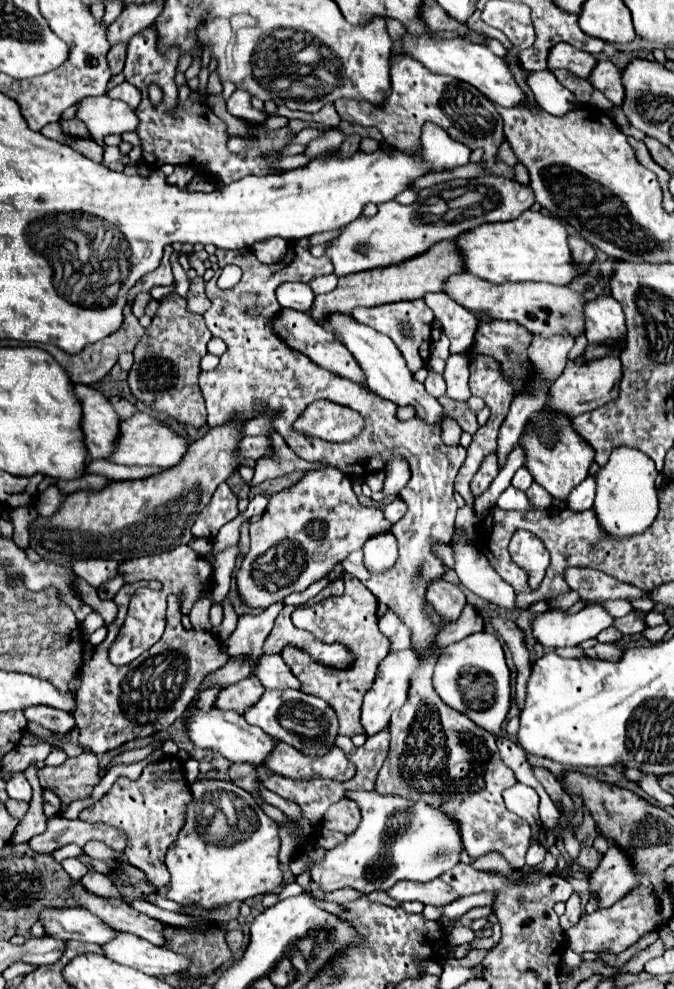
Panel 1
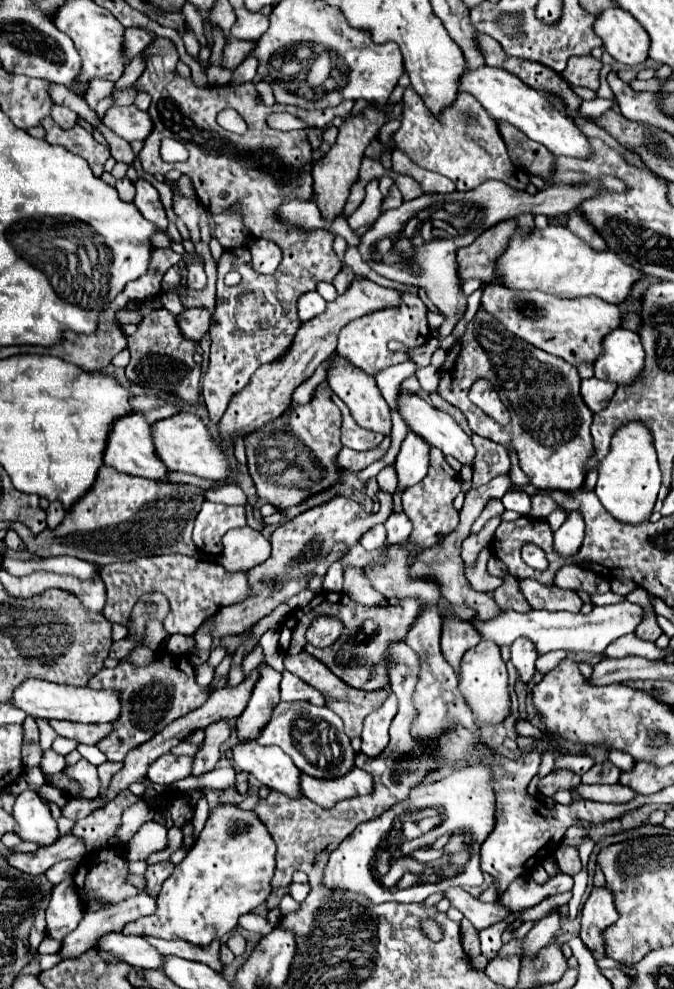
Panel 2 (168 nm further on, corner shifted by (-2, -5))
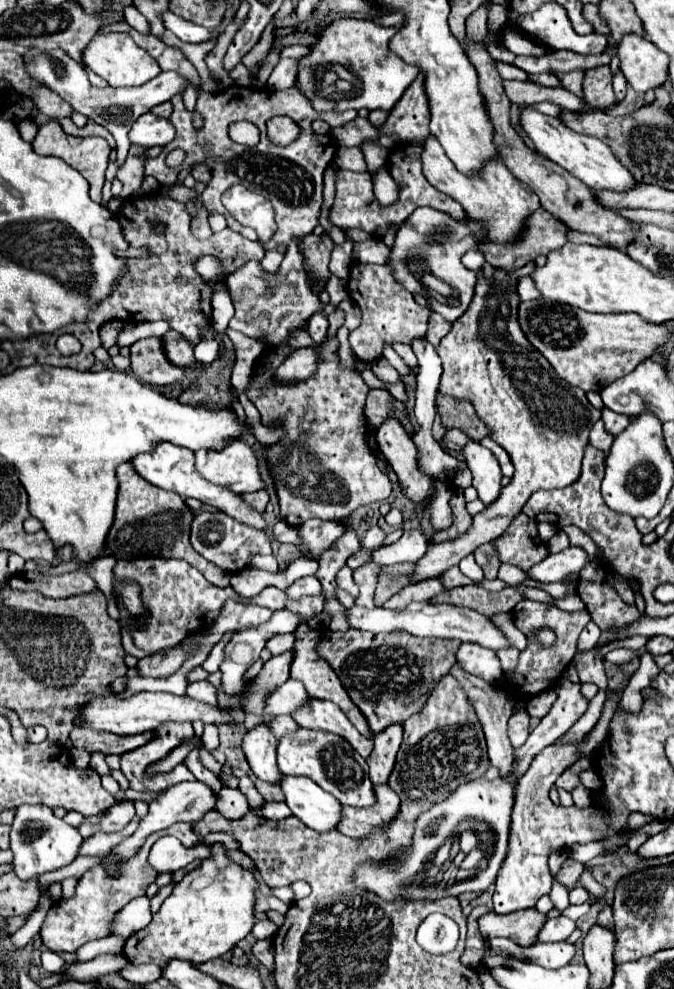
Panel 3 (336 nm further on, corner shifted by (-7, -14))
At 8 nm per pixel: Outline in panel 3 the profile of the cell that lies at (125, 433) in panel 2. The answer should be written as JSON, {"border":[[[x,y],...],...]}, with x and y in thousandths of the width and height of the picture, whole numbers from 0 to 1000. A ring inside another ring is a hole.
{"border":[[[251,447],[233,451],[233,455],[227,459],[206,459],[203,463],[194,465],[194,469],[200,471],[203,479],[209,479],[218,487],[224,487],[227,491],[236,491],[236,493],[245,493],[245,495],[257,495],[263,497],[266,502],[283,502],[283,504],[292,504],[298,506],[301,510],[310,510],[310,512],[319,512],[322,516],[340,520],[343,524],[349,524],[352,528],[361,528],[378,536],[396,536],[399,530],[393,528],[390,520],[381,518],[378,514],[372,514],[369,510],[361,508],[361,504],[349,497],[343,497],[337,491],[319,491],[313,487],[307,487],[298,479],[292,479],[289,475],[289,461],[283,455],[274,455],[274,453],[266,453],[266,451],[257,451]]]}

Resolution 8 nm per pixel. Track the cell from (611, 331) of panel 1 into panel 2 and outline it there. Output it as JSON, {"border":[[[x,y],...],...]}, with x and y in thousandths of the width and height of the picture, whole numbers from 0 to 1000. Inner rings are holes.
{"border":[[[929,331],[908,333],[893,343],[893,357],[881,365],[881,379],[899,385],[938,387],[955,373],[955,353],[947,337]]]}

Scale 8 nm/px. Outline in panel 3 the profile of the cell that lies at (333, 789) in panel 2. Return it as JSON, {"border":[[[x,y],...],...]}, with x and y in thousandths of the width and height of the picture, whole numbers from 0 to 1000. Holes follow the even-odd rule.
{"border":[[[556,795],[559,799],[559,815],[547,819],[530,819],[524,815],[512,817],[512,827],[506,829],[506,835],[500,837],[506,843],[530,849],[542,849],[547,843],[553,843],[562,837],[571,837],[580,833],[592,823],[592,805],[577,795]]]}

